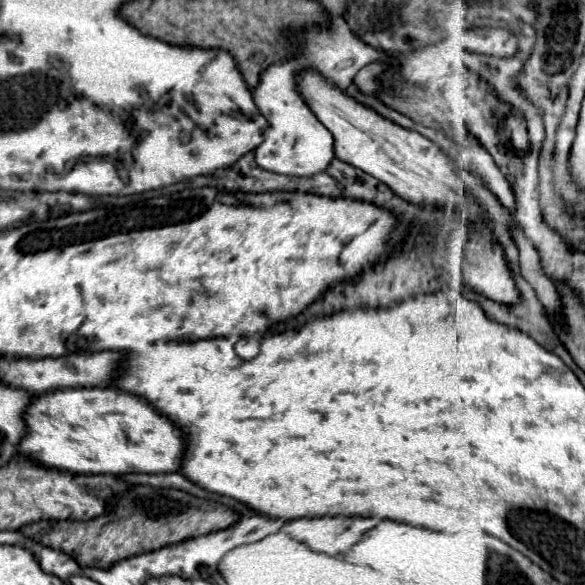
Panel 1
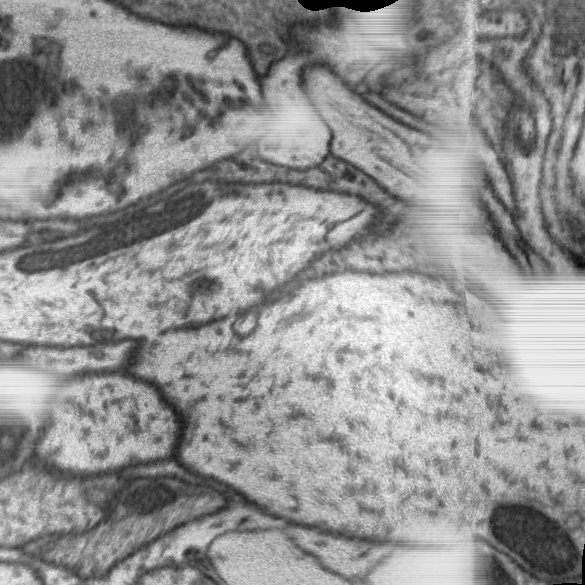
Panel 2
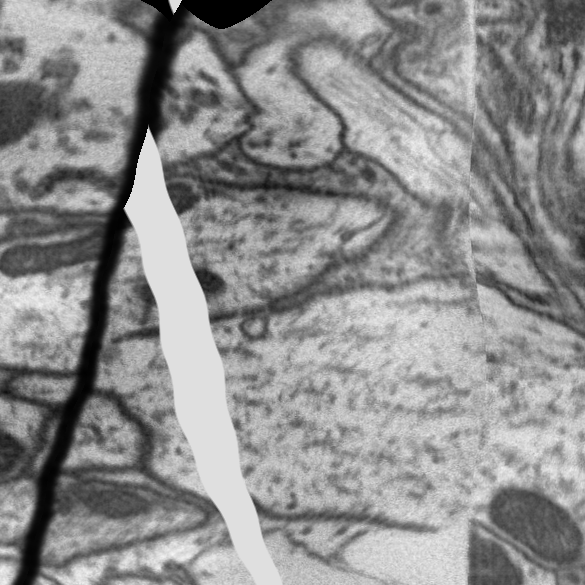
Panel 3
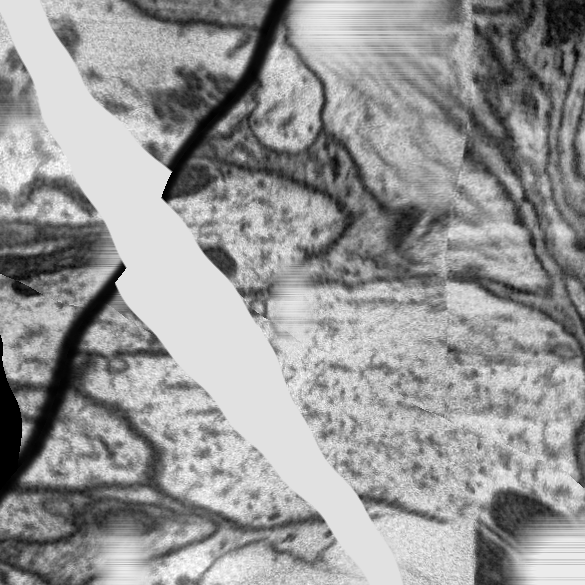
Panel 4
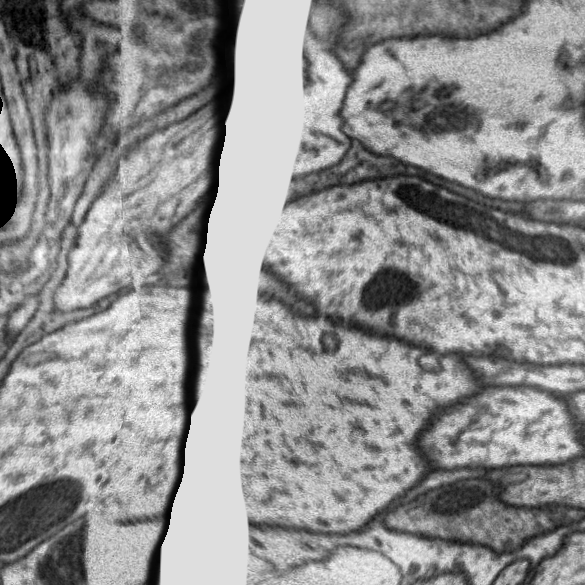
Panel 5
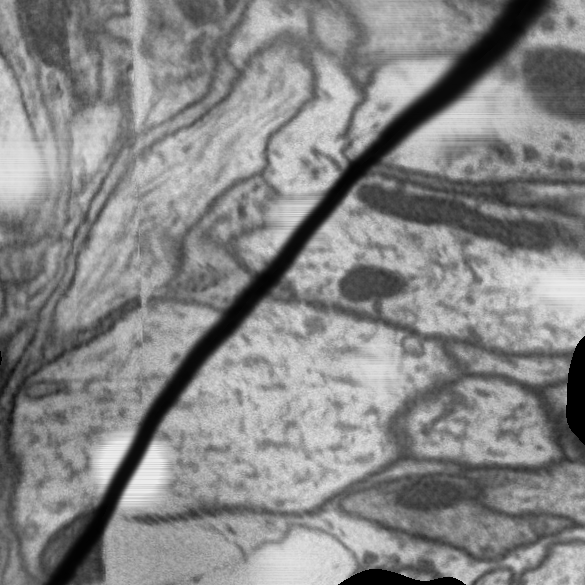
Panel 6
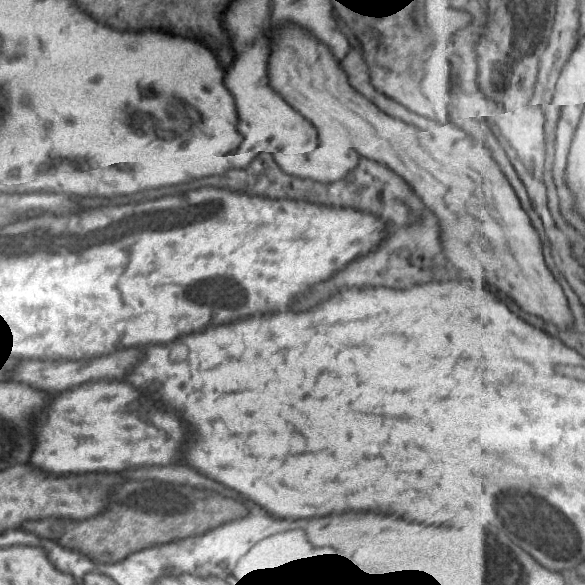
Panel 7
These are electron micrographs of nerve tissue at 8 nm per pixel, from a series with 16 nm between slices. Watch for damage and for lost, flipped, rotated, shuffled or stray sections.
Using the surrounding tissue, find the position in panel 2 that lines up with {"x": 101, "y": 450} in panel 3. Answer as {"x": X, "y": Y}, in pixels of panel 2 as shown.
{"x": 139, "y": 442}

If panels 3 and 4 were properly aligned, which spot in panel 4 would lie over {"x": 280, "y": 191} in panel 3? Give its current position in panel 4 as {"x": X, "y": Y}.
{"x": 276, "y": 176}

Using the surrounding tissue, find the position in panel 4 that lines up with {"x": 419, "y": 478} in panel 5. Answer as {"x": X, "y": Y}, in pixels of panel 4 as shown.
{"x": 161, "y": 490}

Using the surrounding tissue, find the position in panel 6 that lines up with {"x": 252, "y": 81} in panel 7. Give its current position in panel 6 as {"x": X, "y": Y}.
{"x": 333, "y": 94}

